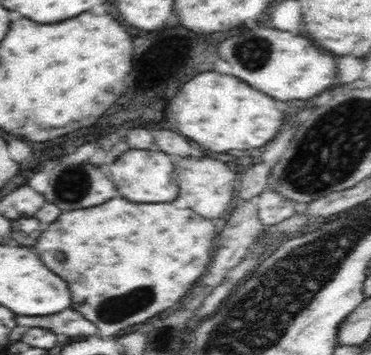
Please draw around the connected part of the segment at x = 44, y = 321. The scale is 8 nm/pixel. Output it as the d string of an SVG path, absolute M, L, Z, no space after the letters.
M72 308L62 310L58 314L52 314L52 316L18 316L16 320L20 326L28 326L28 328L40 326L40 328L52 330L54 334L66 334L72 338L96 334L96 326Z

